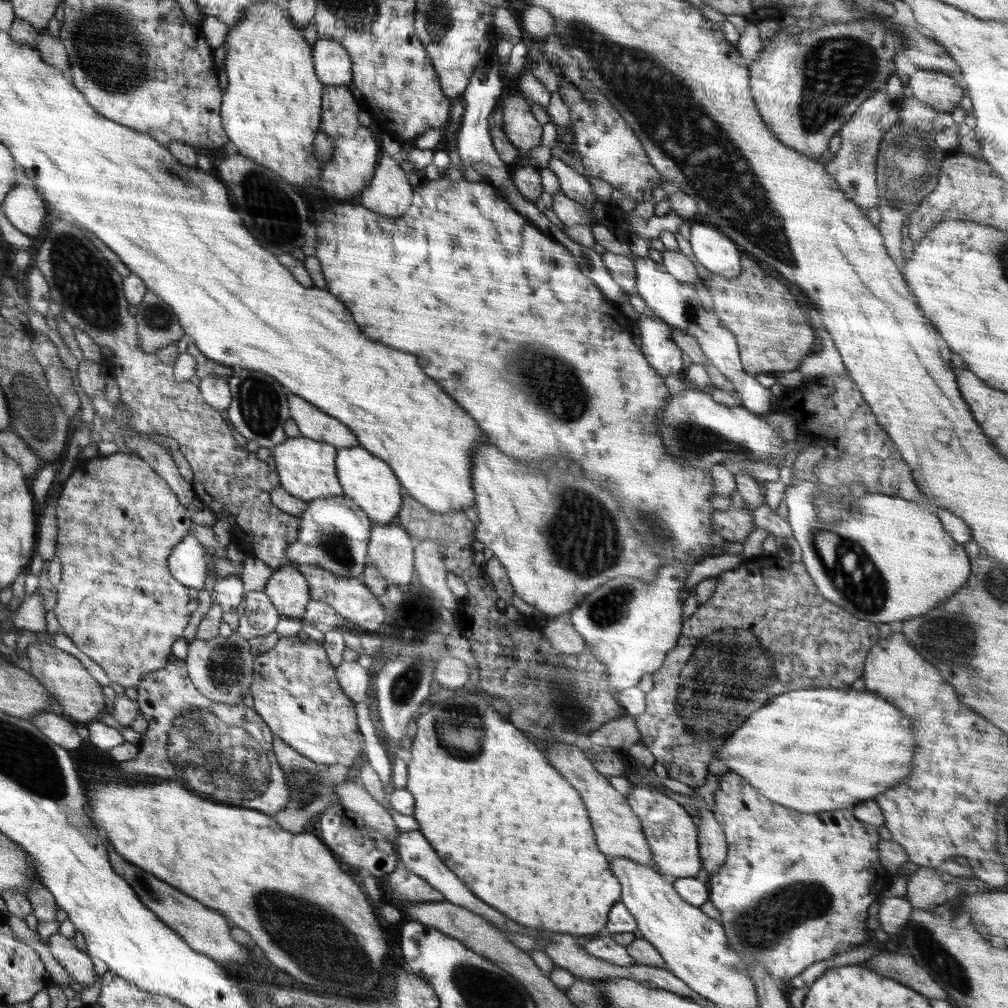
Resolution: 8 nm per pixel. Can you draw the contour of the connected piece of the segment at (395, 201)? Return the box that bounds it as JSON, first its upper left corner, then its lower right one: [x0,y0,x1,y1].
[356,152,413,218]

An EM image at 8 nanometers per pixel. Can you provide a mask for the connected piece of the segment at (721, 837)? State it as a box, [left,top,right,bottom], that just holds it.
[695,807,727,884]

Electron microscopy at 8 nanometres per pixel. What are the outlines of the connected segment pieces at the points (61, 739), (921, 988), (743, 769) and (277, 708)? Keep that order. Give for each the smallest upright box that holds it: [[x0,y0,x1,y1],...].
[[30,710,82,750],[866,952,951,1002],[715,688,914,812],[249,636,365,768]]

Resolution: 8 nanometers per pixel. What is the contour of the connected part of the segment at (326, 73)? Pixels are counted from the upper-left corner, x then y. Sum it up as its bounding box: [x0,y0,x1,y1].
[312,38,353,85]

